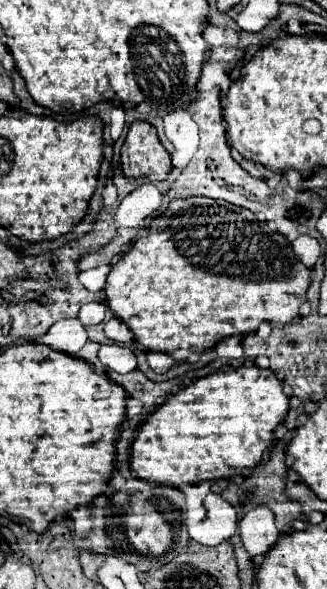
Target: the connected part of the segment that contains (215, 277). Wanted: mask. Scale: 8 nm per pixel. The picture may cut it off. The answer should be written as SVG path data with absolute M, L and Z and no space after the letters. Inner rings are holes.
M191 197L191 199L171 201L169 211L167 211L165 217L169 219L171 227L165 229L165 231L149 229L149 233L145 237L137 239L133 243L133 249L129 253L121 255L119 261L111 267L111 273L109 273L107 285L105 285L109 309L135 333L137 343L141 343L149 351L167 353L175 361L185 361L191 353L203 353L207 349L213 349L225 337L255 333L259 323L263 323L263 321L269 321L269 323L273 321L273 323L279 323L279 325L287 325L295 317L299 317L299 307L301 307L301 303L305 303L305 293L307 293L307 289L311 285L311 271L295 257L289 241L281 233L271 231L265 221L257 219L255 213L251 213L249 209L243 209L243 207L235 207L235 205L231 205L227 201L215 201L215 199L207 199L207 197Z

